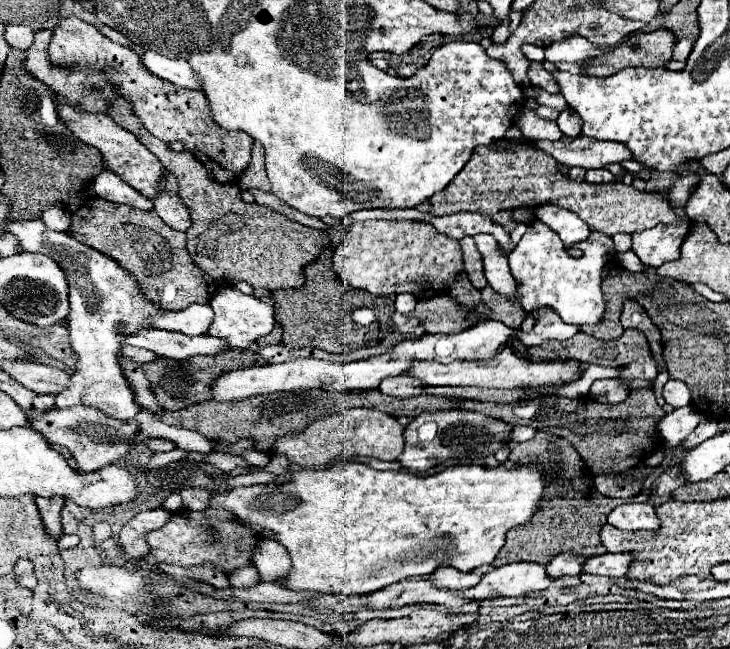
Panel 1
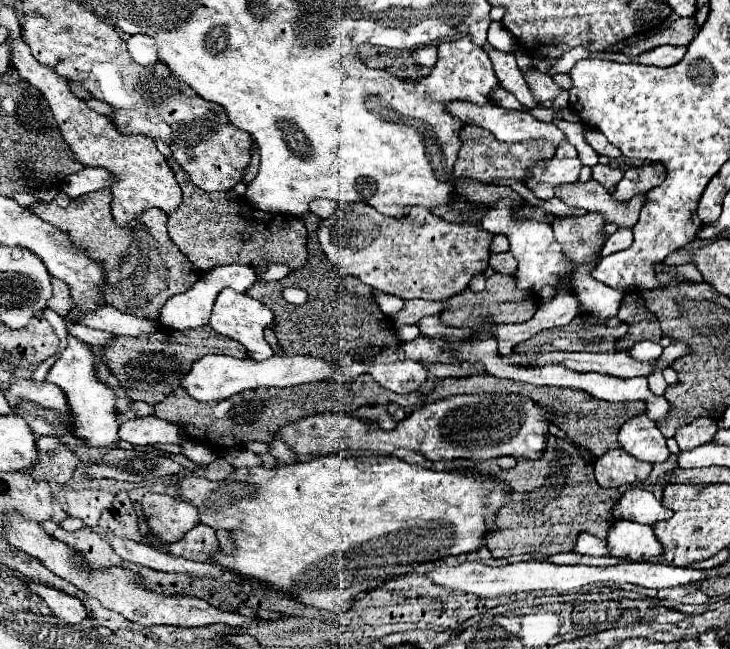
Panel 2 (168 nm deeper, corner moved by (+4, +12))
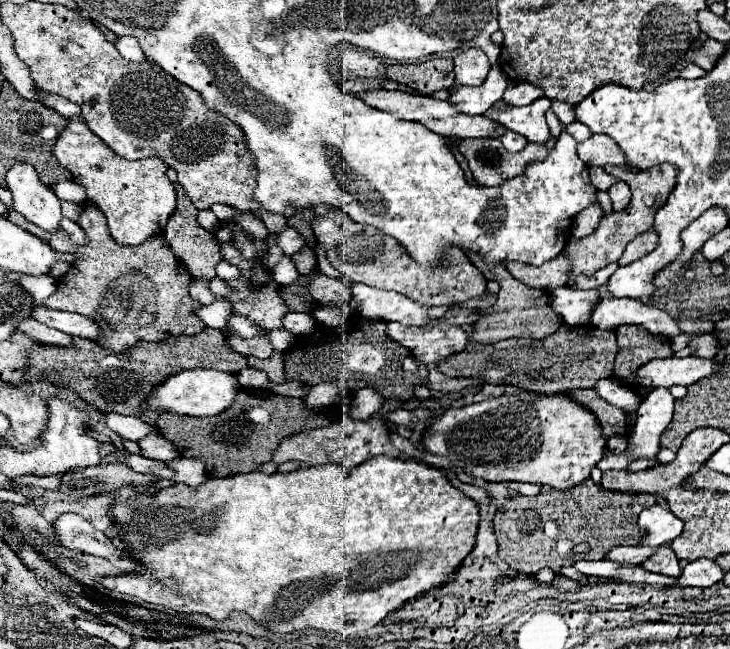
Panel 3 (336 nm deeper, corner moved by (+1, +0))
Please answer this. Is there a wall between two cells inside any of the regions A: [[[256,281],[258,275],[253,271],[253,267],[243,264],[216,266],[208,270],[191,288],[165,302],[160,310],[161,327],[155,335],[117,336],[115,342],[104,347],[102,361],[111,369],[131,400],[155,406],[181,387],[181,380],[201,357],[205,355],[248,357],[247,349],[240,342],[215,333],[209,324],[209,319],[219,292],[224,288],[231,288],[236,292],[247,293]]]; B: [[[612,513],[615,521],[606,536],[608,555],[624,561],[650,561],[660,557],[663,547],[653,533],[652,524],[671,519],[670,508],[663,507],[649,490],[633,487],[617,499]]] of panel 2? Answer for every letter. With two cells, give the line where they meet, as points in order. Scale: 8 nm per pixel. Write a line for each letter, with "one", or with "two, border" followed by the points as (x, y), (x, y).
A: two, border (208, 323), (181, 330), (169, 326), (161, 326)
B: two, border (615, 520), (617, 518), (631, 519), (651, 526)

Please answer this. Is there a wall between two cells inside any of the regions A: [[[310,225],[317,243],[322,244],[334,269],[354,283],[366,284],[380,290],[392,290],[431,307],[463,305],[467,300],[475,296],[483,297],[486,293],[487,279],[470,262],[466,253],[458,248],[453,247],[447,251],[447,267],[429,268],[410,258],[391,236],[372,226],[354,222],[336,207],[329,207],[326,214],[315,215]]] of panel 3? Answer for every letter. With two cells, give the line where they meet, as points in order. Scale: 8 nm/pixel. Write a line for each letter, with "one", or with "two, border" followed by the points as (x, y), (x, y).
A: one

